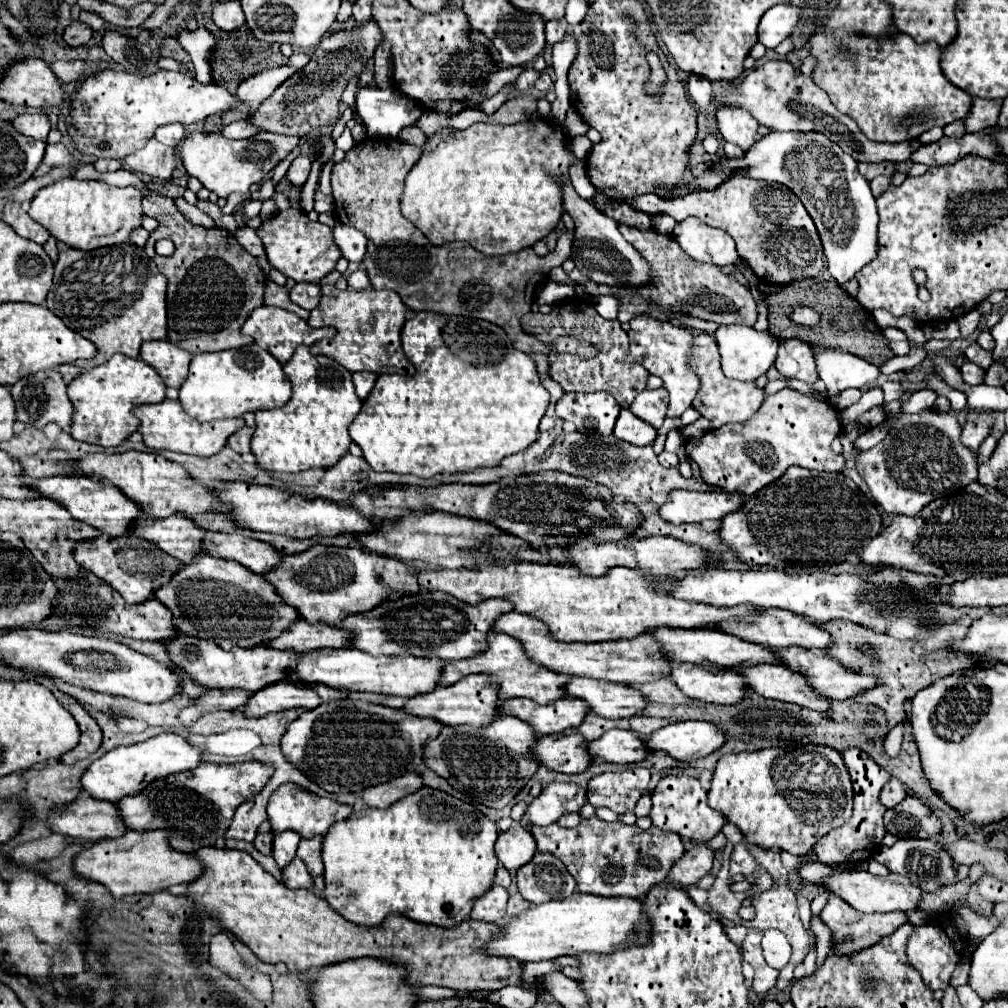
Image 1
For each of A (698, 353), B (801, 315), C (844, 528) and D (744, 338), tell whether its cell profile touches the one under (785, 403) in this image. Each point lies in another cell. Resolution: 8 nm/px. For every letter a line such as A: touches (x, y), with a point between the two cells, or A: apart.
A: touches (746, 420)
B: apart
C: touches (797, 466)
D: apart

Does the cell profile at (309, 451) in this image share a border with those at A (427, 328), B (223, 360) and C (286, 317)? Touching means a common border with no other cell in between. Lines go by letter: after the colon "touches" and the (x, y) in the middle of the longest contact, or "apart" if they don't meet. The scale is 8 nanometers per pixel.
A: touches (352, 421)
B: touches (290, 396)
C: touches (294, 350)

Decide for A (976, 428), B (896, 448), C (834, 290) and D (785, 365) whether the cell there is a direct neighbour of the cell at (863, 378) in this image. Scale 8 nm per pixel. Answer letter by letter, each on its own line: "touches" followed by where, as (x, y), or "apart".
A: apart
B: apart
C: touches (847, 351)
D: touches (815, 363)

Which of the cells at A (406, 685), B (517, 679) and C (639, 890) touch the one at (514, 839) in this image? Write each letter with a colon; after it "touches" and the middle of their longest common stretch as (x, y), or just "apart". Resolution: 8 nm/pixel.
A: apart
B: apart
C: touches (533, 838)

